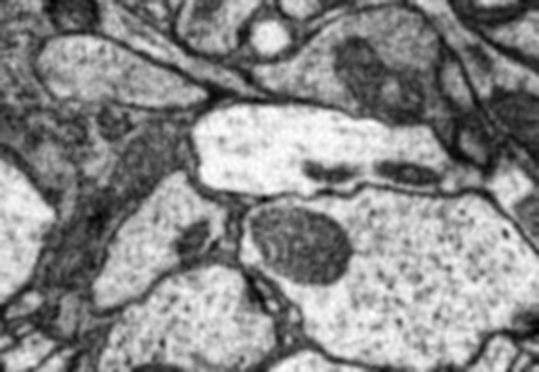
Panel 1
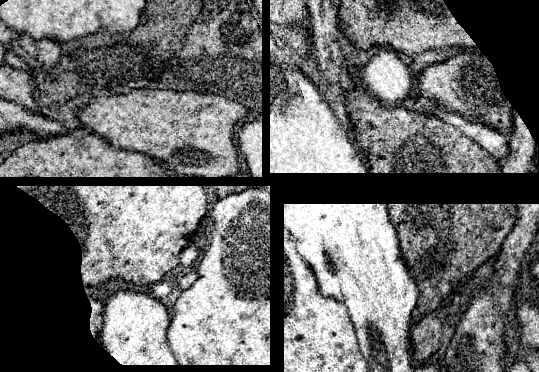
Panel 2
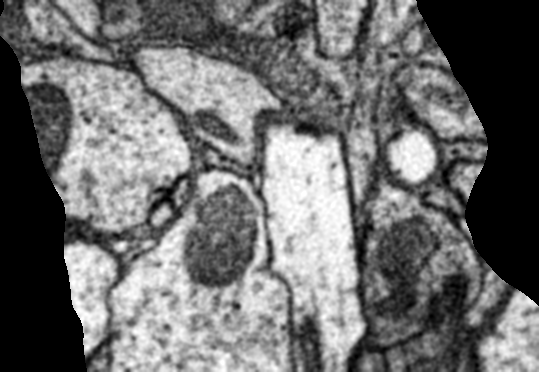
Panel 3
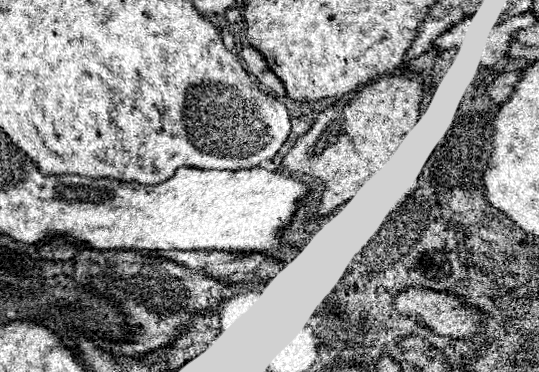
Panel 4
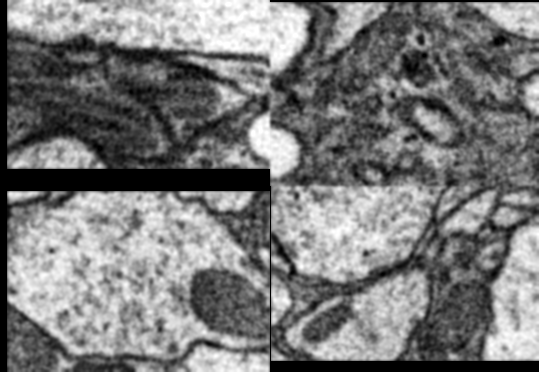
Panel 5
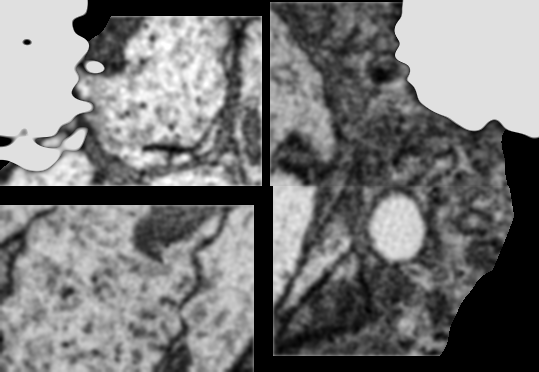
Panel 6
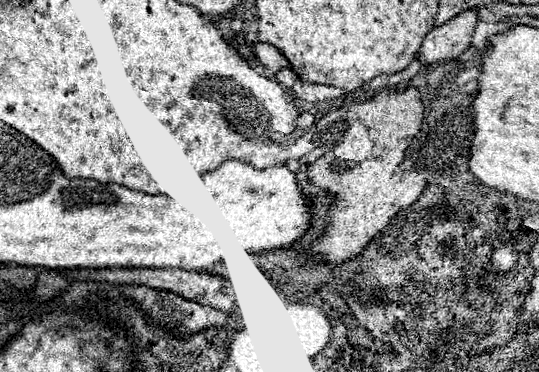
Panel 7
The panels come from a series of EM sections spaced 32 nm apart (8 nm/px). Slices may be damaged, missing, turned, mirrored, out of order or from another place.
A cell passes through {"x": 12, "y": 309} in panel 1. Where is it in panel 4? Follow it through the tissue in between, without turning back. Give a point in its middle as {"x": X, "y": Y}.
{"x": 500, "y": 89}

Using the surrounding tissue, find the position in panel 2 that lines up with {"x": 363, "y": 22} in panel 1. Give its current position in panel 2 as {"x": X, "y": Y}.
{"x": 459, "y": 146}

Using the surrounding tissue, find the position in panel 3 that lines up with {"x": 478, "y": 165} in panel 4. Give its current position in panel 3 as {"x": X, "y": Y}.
{"x": 193, "y": 0}

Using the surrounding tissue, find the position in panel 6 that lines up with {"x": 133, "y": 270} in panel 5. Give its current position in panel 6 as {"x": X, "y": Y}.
{"x": 101, "y": 298}

